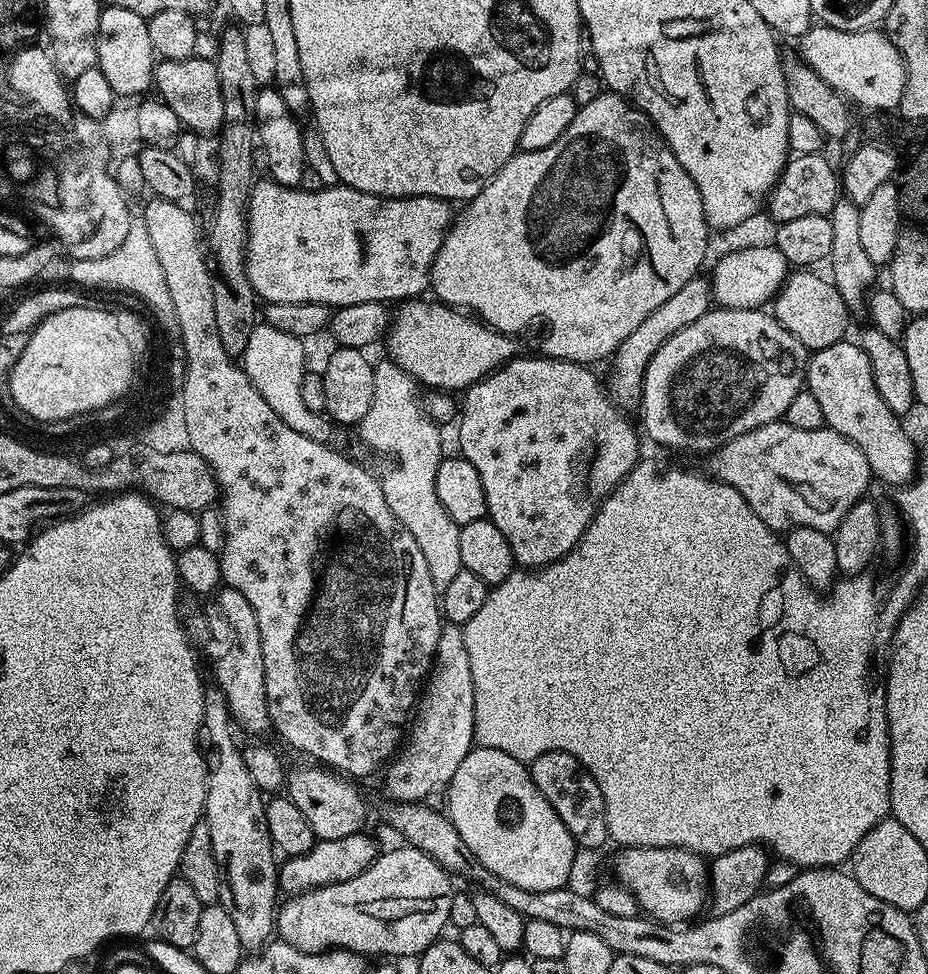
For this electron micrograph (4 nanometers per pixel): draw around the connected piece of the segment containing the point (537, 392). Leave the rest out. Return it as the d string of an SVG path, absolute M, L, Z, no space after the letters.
M523 356L509 360L501 368L496 369L488 376L483 376L476 384L471 384L468 387L463 393L464 400L462 396L458 404L458 423L455 428L457 427L456 440L460 443L459 455L468 460L470 466L474 466L474 470L478 470L478 478L482 478L482 486L486 490L487 519L492 520L494 526L498 526L498 530L502 530L506 542L510 542L510 550L514 554L517 565L524 570L535 570L545 568L547 564L553 564L554 561L560 560L580 541L604 497L609 496L630 474L630 470L635 464L640 463L642 453L640 453L641 437L638 435L637 425L635 428L624 417L627 415L617 407L613 397L606 394L605 385L604 388L600 385L600 380L592 373L591 367L575 364L569 360L555 358L543 360L540 356Z

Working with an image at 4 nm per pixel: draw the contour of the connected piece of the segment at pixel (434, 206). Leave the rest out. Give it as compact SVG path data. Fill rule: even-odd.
M271 178L253 183L252 191L248 194L248 242L244 253L244 273L250 280L250 286L256 291L257 297L268 304L278 302L318 302L330 310L342 306L354 306L358 302L378 302L384 304L388 300L403 302L420 298L429 291L430 269L438 250L444 241L444 235L454 223L453 205L447 200L439 200L433 196L375 196L362 190L354 190L347 186L323 187L313 192L305 188L287 188Z

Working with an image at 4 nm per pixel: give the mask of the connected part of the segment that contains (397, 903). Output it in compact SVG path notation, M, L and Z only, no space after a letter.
M411 846L381 851L376 861L362 874L341 884L331 884L321 888L311 888L309 892L289 895L288 900L279 905L276 914L276 932L303 952L326 952L345 948L348 952L358 952L365 957L396 958L392 956L419 957L431 944L441 939L443 928L449 927L450 902L454 895L453 877L445 872L432 856Z

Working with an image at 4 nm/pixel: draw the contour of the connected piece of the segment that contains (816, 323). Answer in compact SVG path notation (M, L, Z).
M816 270L793 271L777 292L774 307L778 323L809 350L834 346L849 335L850 313L846 302L842 302L842 294L838 294L831 279L824 277L823 280Z

